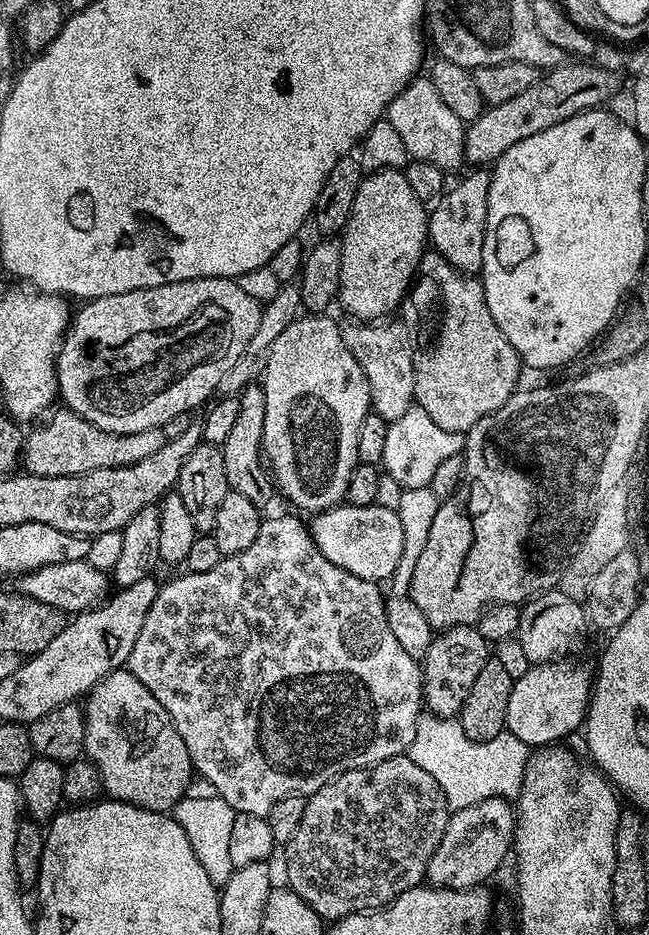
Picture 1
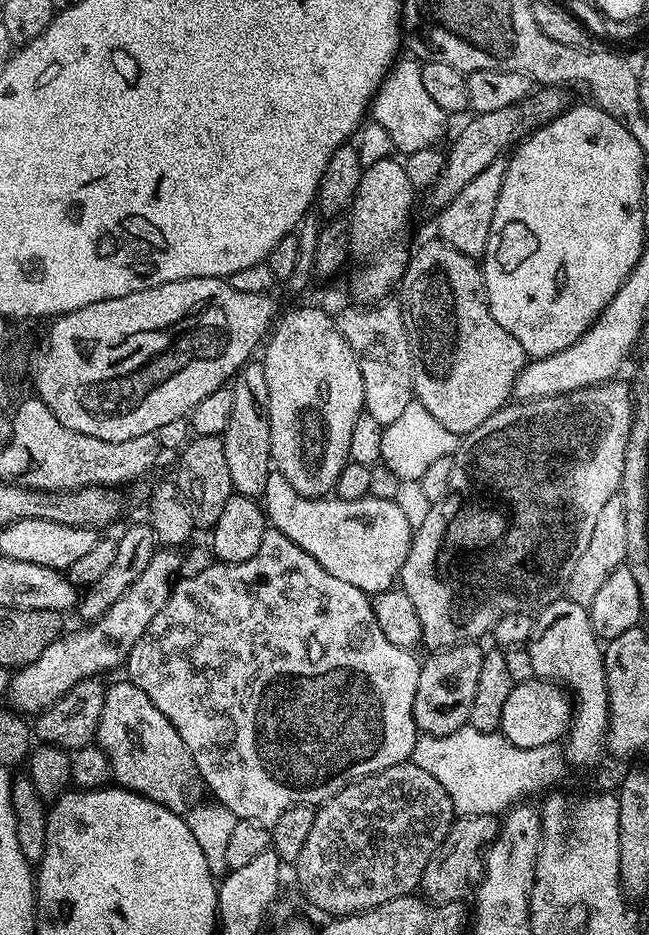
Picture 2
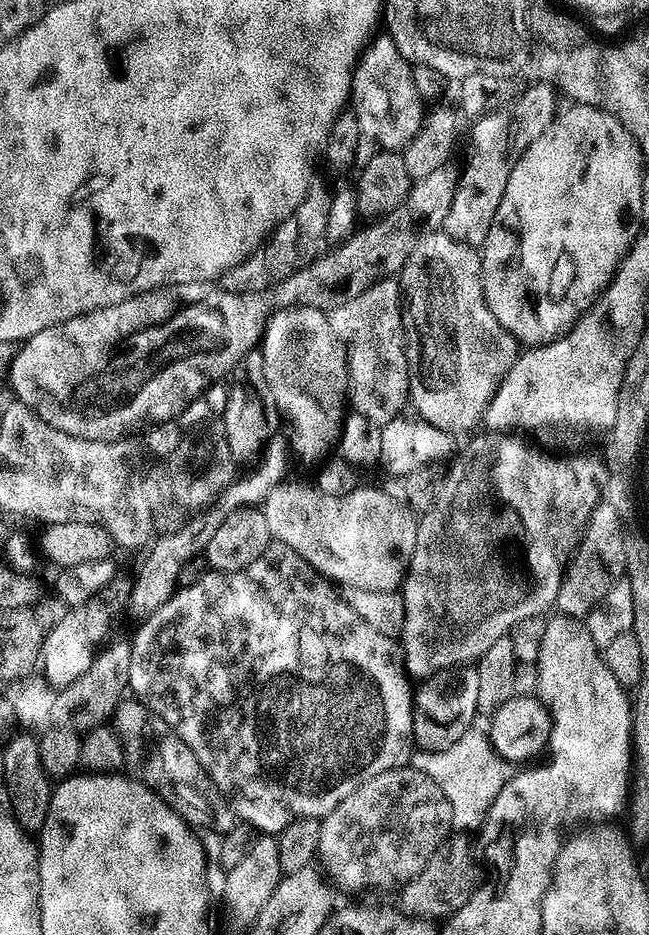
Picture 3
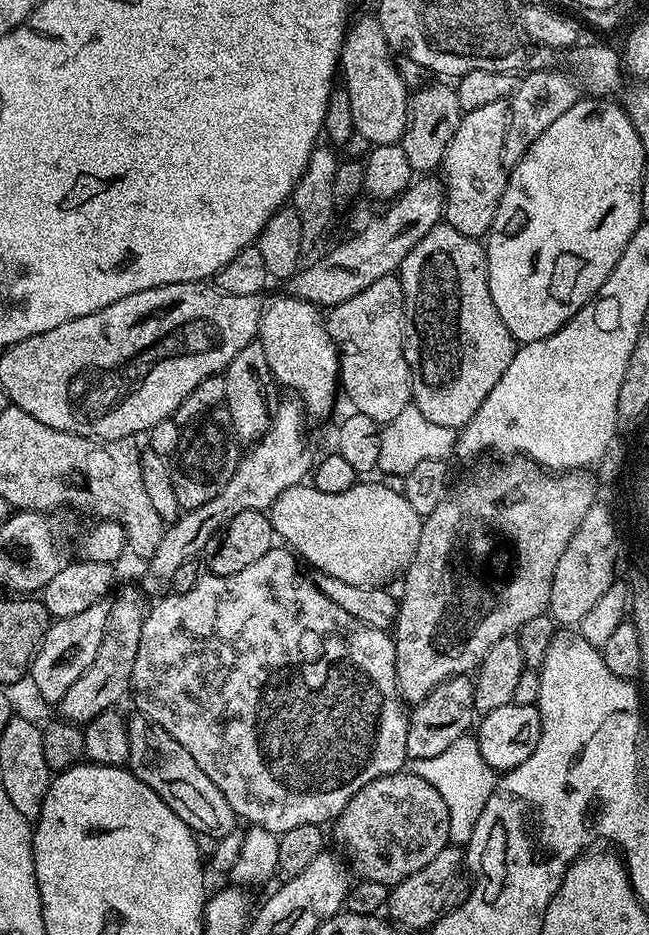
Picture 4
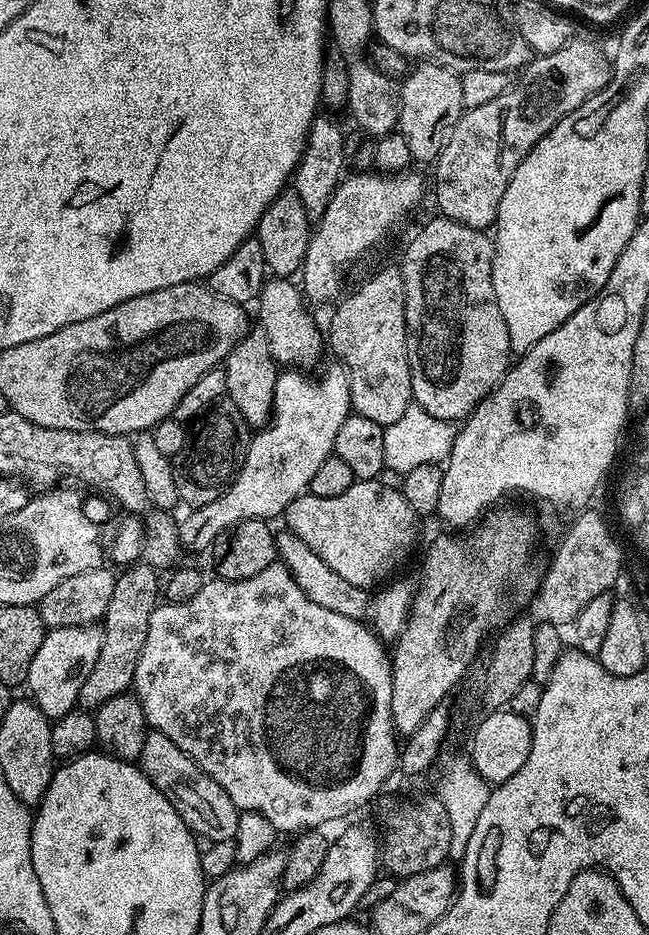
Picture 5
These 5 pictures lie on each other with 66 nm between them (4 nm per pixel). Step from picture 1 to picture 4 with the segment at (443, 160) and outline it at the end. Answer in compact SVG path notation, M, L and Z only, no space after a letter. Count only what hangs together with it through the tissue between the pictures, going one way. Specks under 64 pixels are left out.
M375 15L358 16L351 21L344 37L342 53L342 84L350 94L355 132L363 134L372 146L394 144L408 128L410 90L405 86L394 53L382 34L379 19Z

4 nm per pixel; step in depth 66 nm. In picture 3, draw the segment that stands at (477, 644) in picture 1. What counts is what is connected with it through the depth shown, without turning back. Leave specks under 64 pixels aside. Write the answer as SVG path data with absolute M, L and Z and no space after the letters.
M453 666L433 673L421 679L414 692L412 702L412 738L417 749L425 752L446 750L446 746L454 746L464 732L473 727L472 719L478 713L478 682L475 671L462 671Z

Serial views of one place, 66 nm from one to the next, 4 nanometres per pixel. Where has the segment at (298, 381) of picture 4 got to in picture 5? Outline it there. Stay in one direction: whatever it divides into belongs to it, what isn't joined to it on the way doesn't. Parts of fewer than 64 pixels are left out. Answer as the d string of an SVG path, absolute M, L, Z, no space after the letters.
M272 278L264 285L264 289L260 291L260 299L258 307L260 307L259 327L264 329L266 338L270 342L270 350L272 351L272 359L280 366L295 366L297 369L307 369L307 364L312 364L320 356L320 351L326 348L326 340L322 335L322 328L312 321L309 305L306 303L301 289L292 285L293 281L288 278Z

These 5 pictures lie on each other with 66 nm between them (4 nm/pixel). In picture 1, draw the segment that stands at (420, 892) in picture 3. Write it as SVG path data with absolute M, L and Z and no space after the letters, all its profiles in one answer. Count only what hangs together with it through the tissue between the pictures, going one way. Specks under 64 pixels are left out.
M494 796L474 802L474 806L455 809L448 817L446 834L442 834L442 842L438 842L438 850L428 863L427 883L454 890L481 887L507 856L509 859L515 831L514 808L505 797Z

